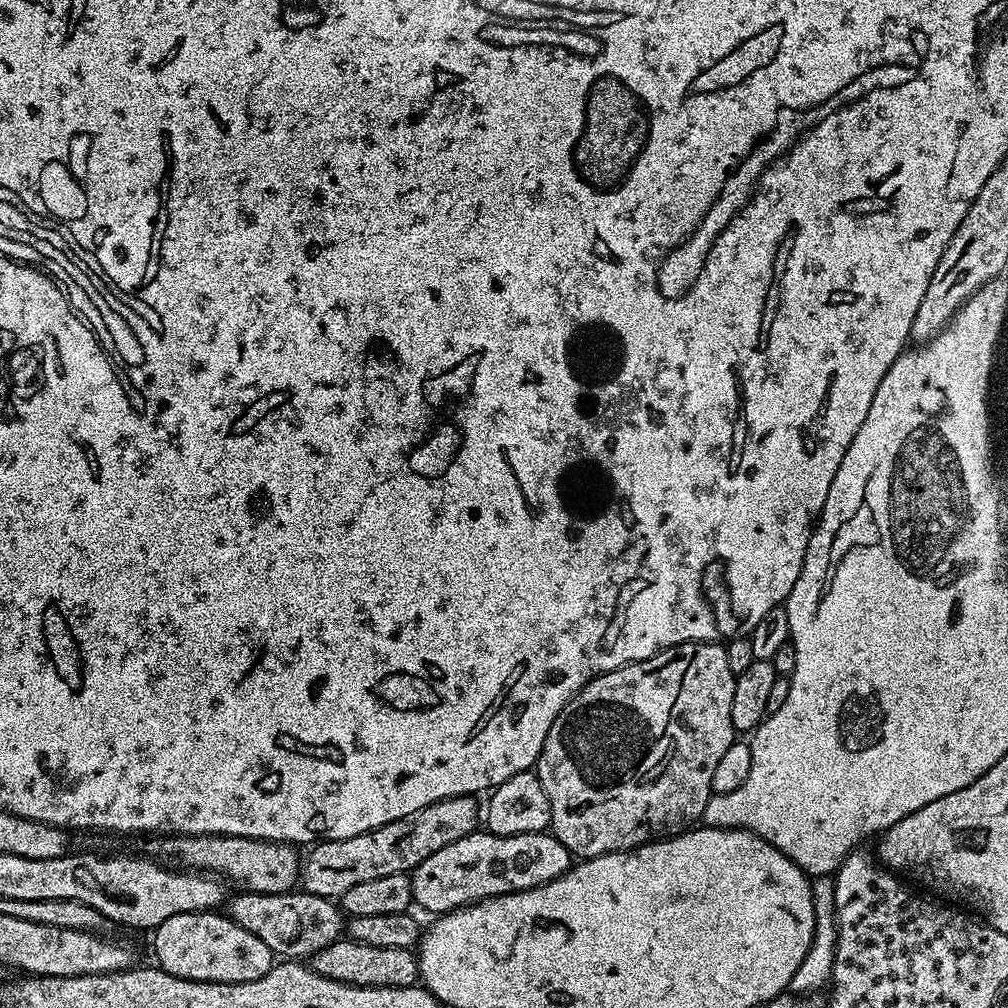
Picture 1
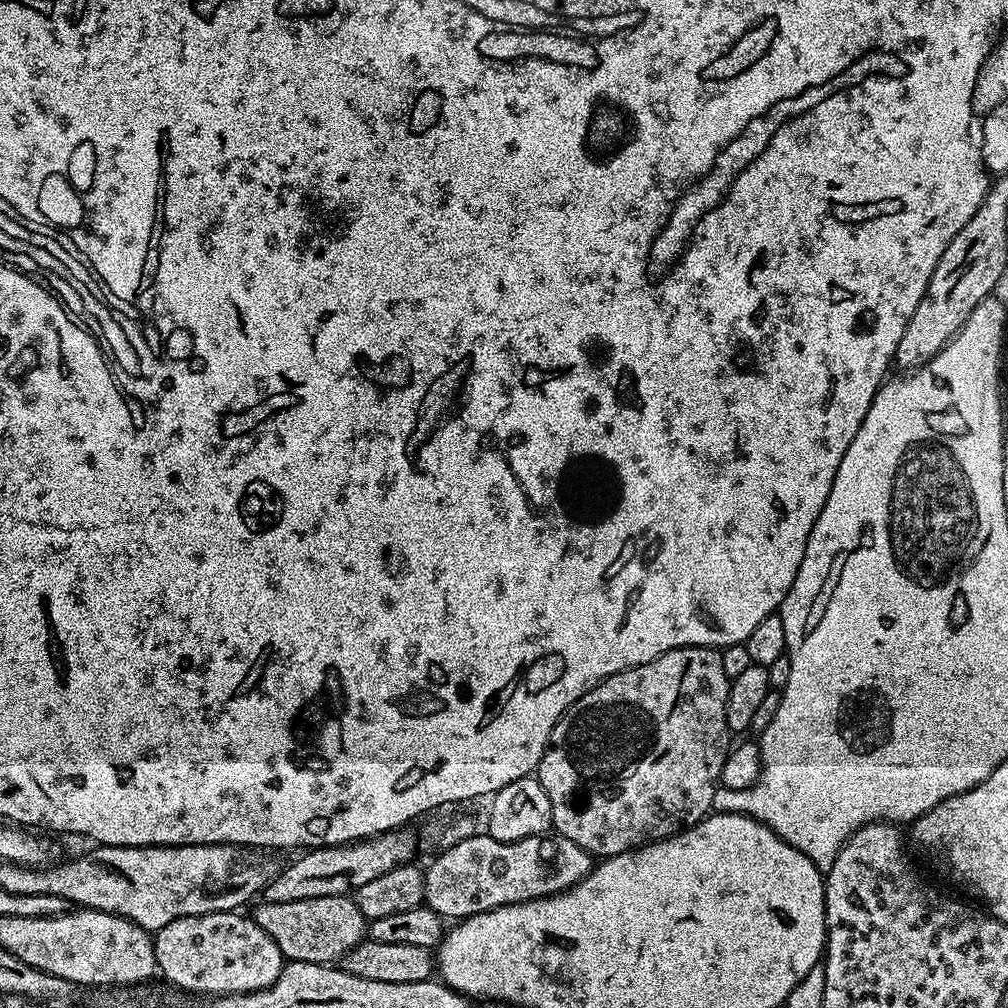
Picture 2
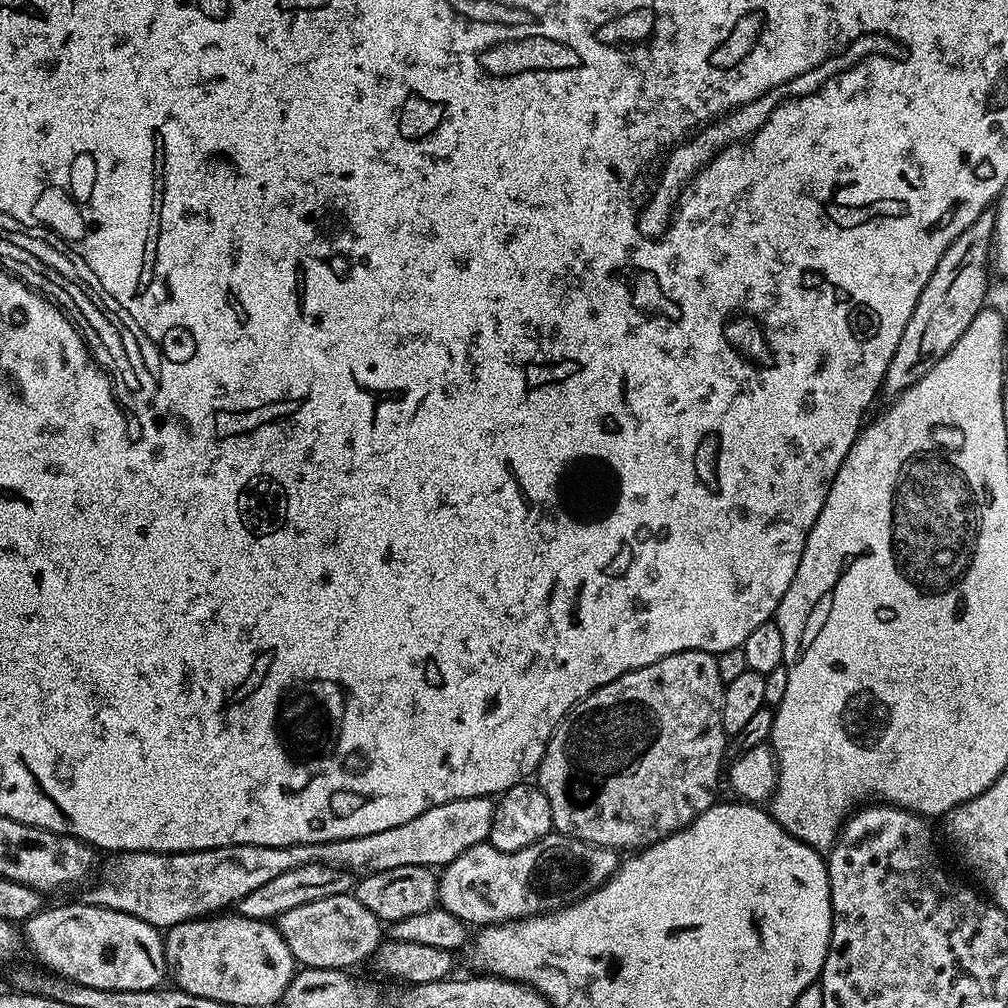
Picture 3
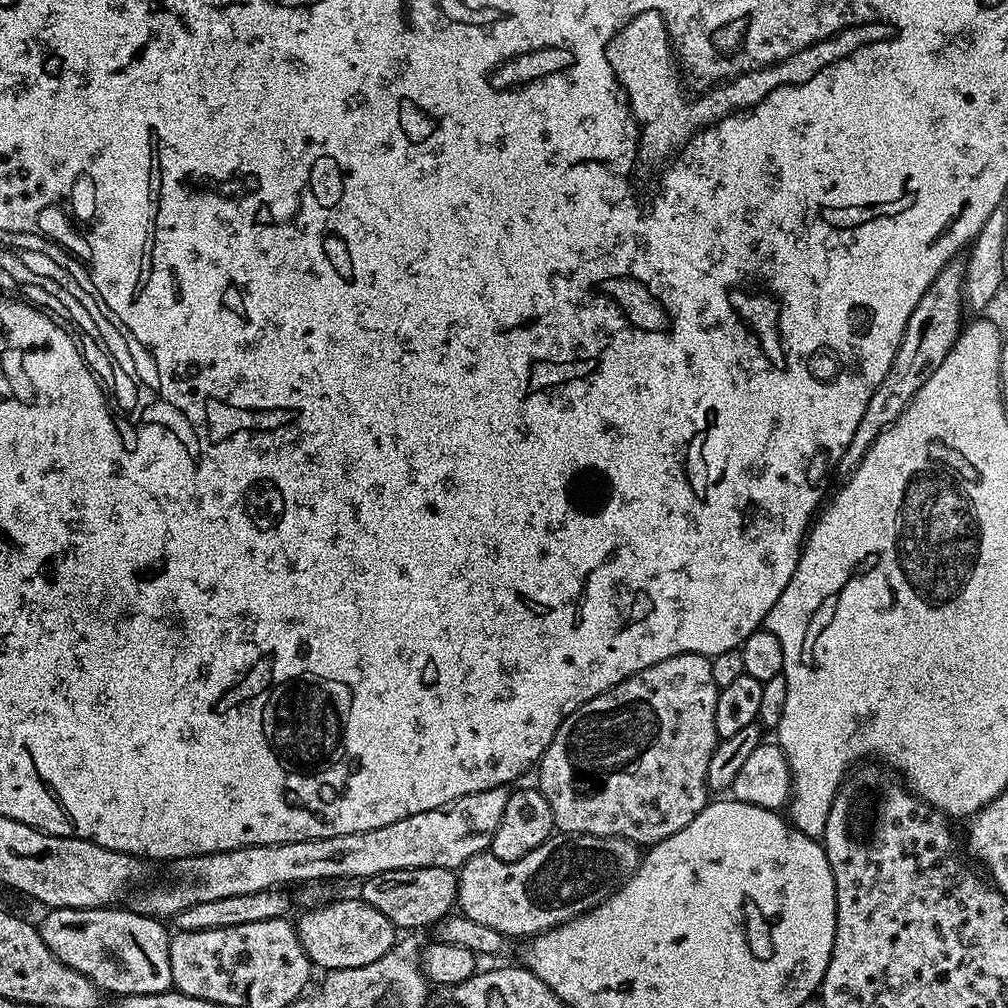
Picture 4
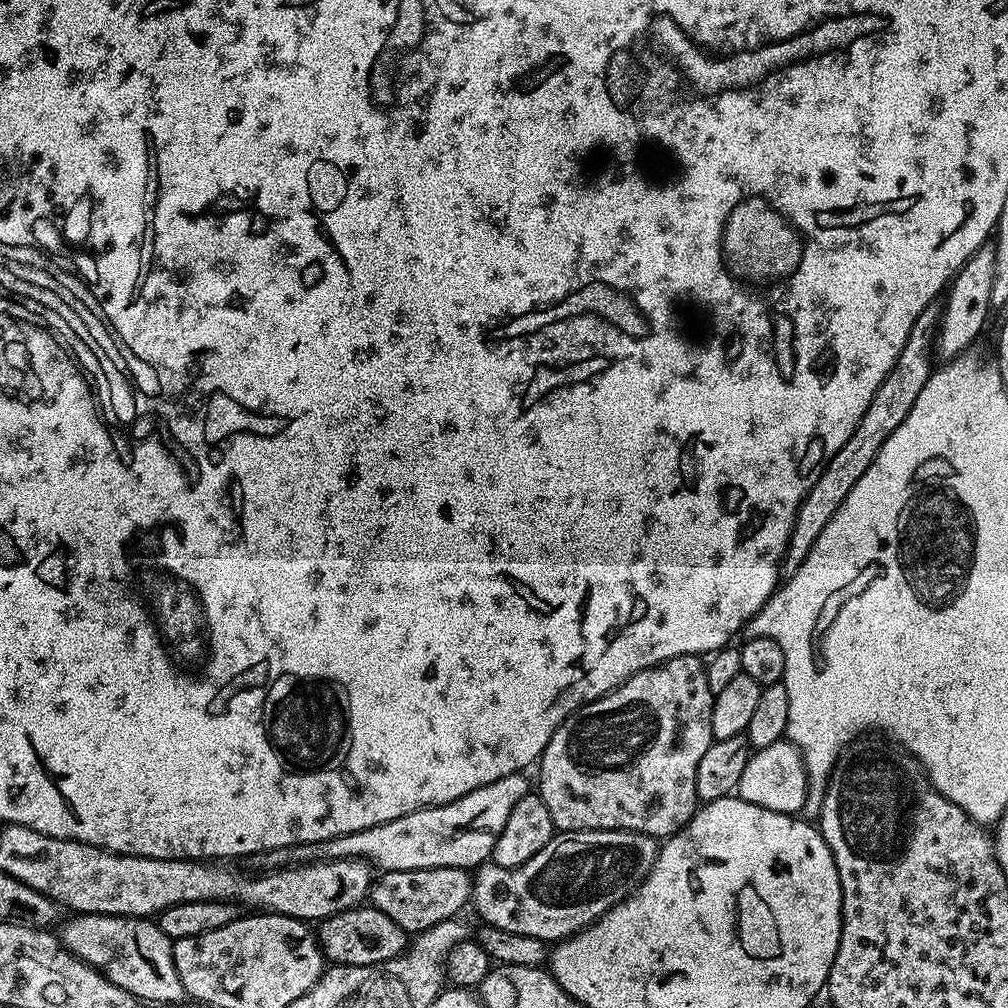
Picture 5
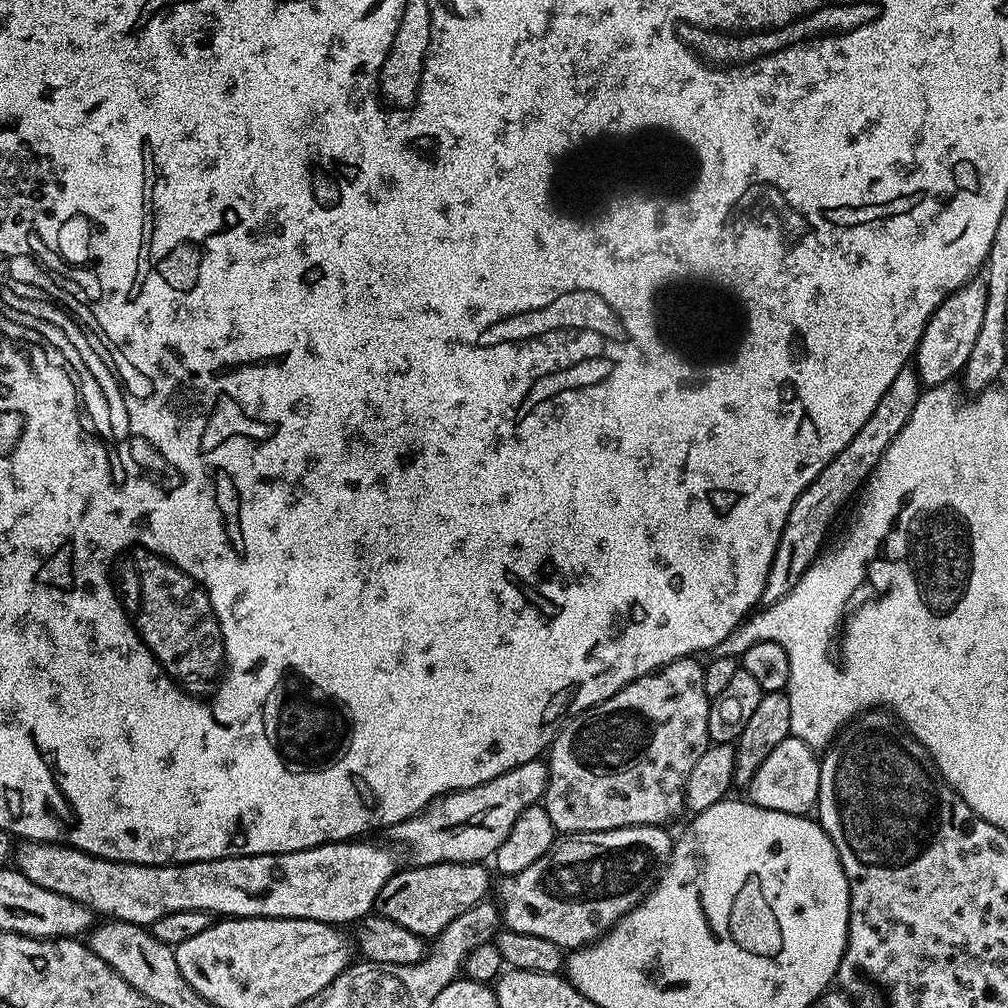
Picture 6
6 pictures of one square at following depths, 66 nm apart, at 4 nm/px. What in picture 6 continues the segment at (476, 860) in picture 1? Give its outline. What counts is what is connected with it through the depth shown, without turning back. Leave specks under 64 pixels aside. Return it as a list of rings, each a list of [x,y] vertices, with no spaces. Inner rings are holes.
[[[626,826],[605,832],[574,832],[564,834],[553,844],[552,849],[538,862],[526,866],[516,876],[501,875],[500,885],[495,885],[494,896],[502,917],[502,924],[509,932],[535,934],[554,942],[559,948],[575,950],[585,944],[599,940],[609,932],[627,912],[634,910],[644,897],[656,887],[657,880],[664,875],[672,857],[673,837],[664,826]]]

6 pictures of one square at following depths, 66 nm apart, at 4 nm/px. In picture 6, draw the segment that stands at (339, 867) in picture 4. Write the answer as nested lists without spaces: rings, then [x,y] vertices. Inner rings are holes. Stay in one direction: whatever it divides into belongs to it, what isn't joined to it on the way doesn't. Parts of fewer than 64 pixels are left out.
[[[537,758],[522,766],[514,766],[514,770],[506,770],[506,774],[498,774],[498,778],[490,778],[490,782],[482,782],[473,788],[463,788],[460,792],[449,792],[447,796],[432,801],[415,816],[392,825],[390,835],[412,851],[412,856],[416,859],[413,861],[417,865],[442,862],[459,864],[488,862],[495,857],[498,846],[506,842],[506,834],[510,834],[514,822],[518,822],[518,814],[522,814],[522,810],[526,810],[531,804],[541,803],[547,785],[548,765],[543,759]]]

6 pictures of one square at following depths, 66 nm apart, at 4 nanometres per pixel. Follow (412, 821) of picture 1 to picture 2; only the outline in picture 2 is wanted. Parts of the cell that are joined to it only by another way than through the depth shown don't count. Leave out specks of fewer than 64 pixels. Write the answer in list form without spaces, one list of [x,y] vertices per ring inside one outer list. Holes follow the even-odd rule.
[[[411,827],[393,828],[391,832],[380,832],[366,840],[351,844],[332,844],[329,848],[313,848],[305,851],[293,864],[283,865],[275,878],[262,893],[270,902],[298,902],[302,898],[323,896],[347,896],[358,886],[366,886],[373,878],[387,874],[399,864],[413,863],[416,856],[416,836]]]

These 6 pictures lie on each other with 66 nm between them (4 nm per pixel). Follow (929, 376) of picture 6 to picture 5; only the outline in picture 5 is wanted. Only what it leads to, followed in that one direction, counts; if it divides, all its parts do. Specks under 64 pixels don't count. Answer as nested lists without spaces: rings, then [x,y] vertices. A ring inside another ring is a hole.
[[[991,243],[983,244],[960,268],[960,272],[952,279],[943,297],[940,313],[940,326],[936,330],[934,352],[941,361],[953,360],[955,356],[963,356],[973,347],[972,343],[980,336],[984,323],[988,320],[988,311],[994,308],[992,291],[994,290],[994,254],[995,247]]]

